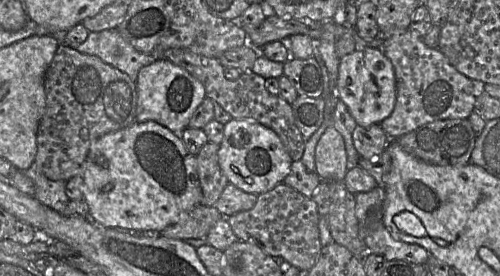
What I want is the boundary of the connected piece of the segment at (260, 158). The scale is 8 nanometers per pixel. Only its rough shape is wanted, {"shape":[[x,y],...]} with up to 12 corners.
{"shape":[[234,118],[218,162],[230,184],[260,195],[293,160],[273,130]]}

